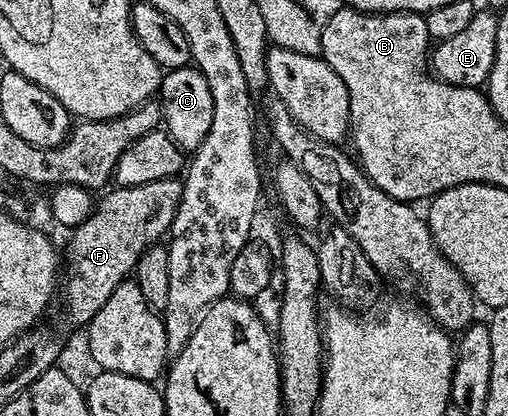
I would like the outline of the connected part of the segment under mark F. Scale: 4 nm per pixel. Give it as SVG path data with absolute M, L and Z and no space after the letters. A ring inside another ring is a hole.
M171 176L142 186L116 186L113 189L113 192L105 191L105 196L93 203L91 214L71 229L68 256L66 252L66 275L58 288L60 328L64 332L87 329L94 314L102 310L106 298L110 298L116 287L135 273L138 258L171 233L182 202L184 182Z

